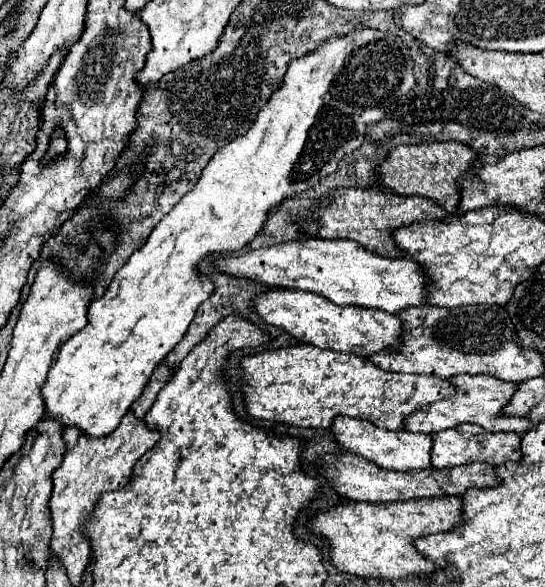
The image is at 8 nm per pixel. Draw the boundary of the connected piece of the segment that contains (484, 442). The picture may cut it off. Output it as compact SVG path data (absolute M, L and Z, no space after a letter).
M460 425L454 429L444 429L438 433L432 433L434 445L432 445L432 465L438 469L444 467L458 467L462 463L474 463L474 461L484 461L490 465L500 465L506 461L520 463L522 451L520 443L522 437L516 433L488 433L478 425Z

